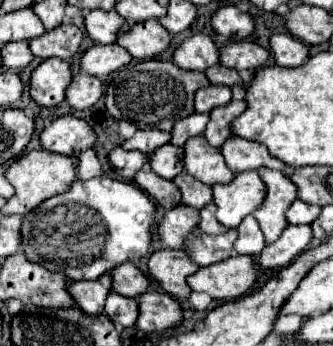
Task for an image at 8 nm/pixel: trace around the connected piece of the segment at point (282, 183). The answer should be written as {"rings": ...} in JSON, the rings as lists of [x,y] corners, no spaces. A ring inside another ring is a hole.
{"rings":[[[269,167],[257,169],[261,181],[265,183],[267,195],[263,203],[253,211],[253,217],[257,219],[265,239],[273,243],[279,237],[279,231],[287,227],[287,221],[283,219],[285,209],[295,201],[295,185],[281,173]]]}

